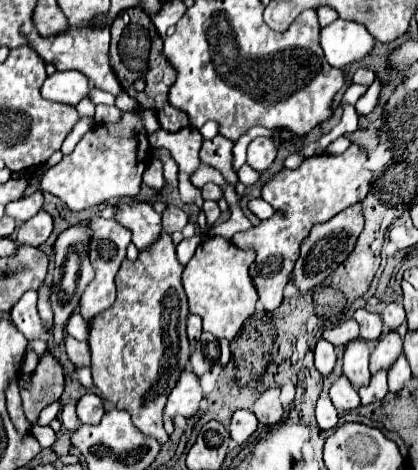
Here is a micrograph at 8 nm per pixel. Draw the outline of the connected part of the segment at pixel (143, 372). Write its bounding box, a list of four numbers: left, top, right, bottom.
[87,231,189,445]

